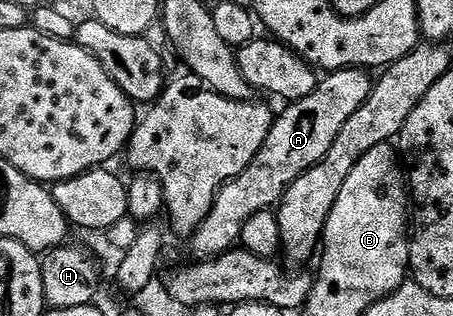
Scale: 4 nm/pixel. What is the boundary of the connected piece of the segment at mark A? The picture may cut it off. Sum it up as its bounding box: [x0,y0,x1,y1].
[191,67,373,258]

